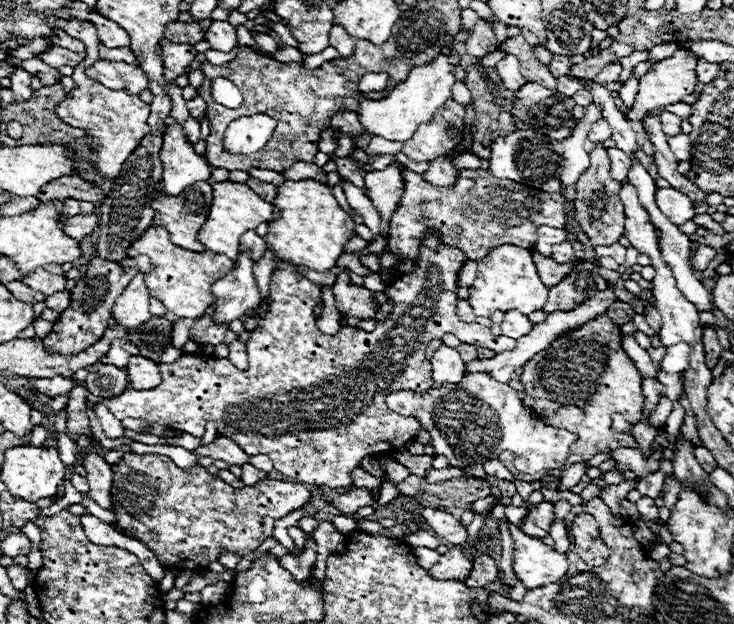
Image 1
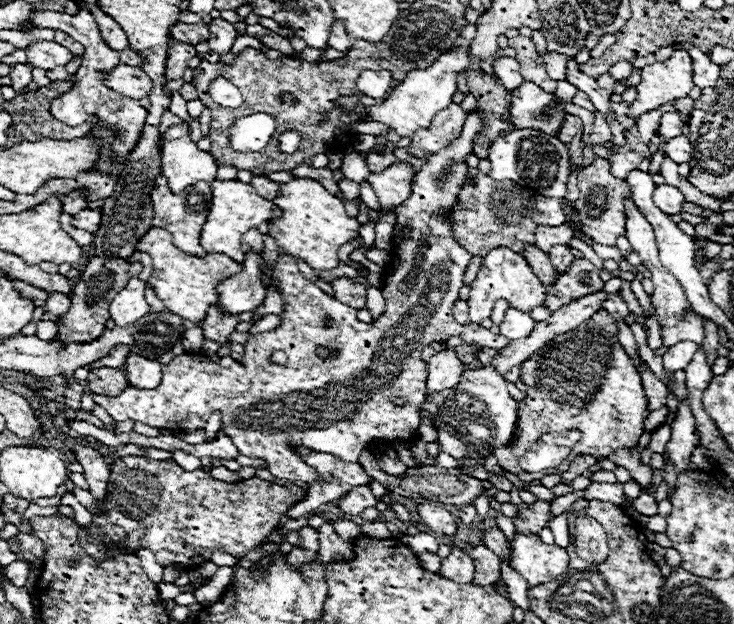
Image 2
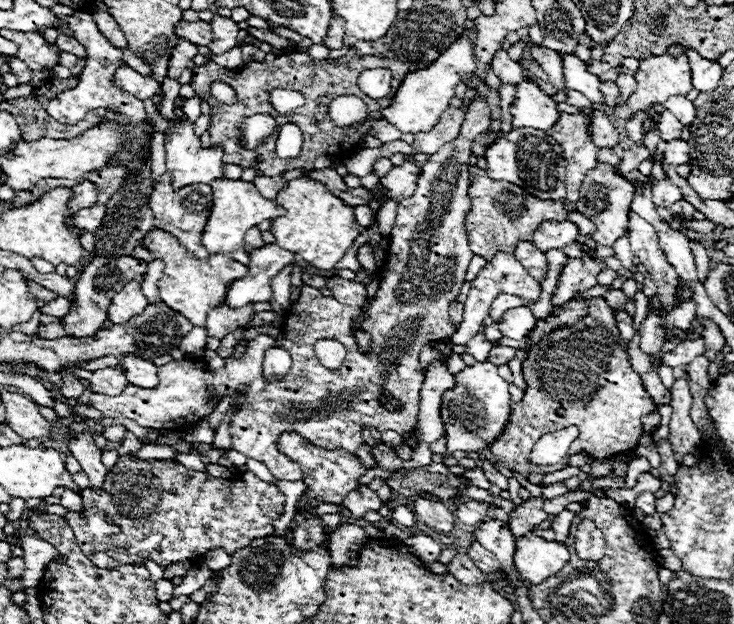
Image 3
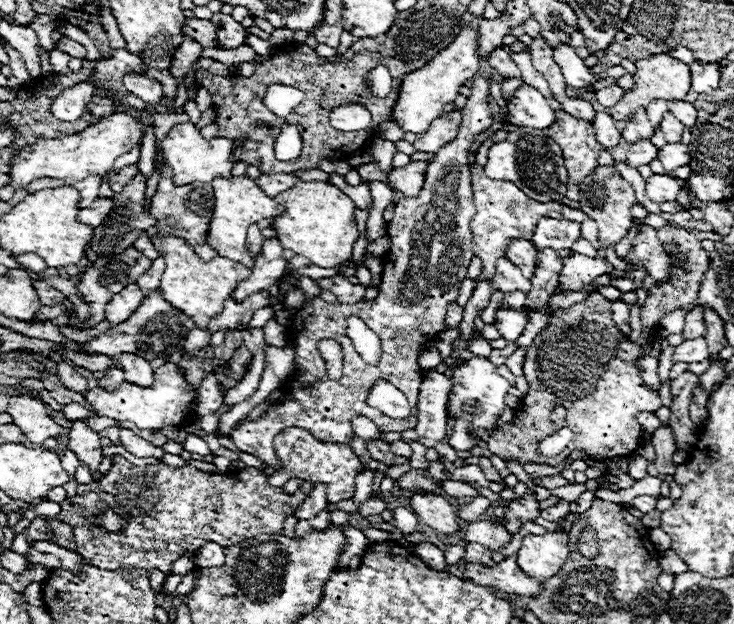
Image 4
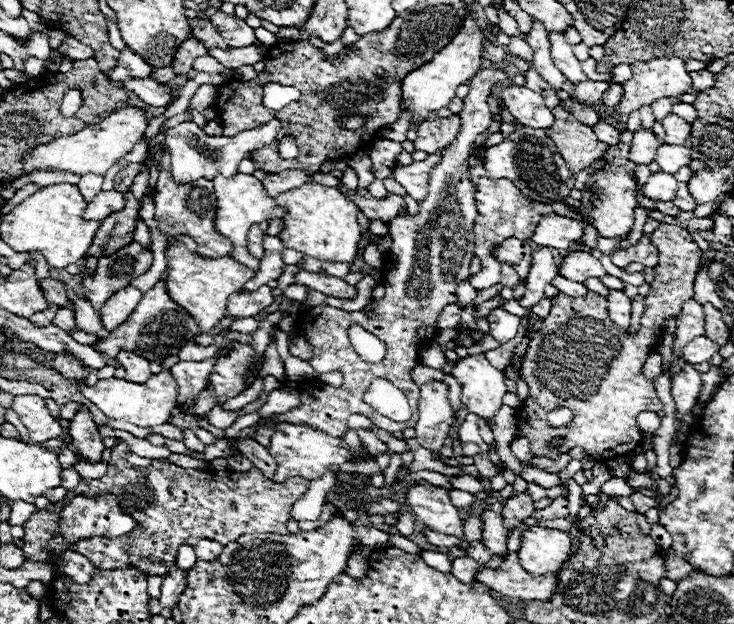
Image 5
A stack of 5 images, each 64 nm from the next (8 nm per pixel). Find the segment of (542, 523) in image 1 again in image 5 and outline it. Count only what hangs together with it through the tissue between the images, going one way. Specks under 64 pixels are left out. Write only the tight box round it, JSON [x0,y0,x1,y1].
[502,492,536,530]

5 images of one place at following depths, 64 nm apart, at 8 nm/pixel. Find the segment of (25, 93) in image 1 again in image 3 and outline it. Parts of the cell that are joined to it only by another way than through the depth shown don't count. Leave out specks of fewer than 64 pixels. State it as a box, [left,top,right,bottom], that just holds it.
[10,58,32,84]

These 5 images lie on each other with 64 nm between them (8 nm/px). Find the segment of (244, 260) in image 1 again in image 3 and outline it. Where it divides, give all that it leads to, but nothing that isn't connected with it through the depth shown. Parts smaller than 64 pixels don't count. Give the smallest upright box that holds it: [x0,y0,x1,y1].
[224,244,294,308]

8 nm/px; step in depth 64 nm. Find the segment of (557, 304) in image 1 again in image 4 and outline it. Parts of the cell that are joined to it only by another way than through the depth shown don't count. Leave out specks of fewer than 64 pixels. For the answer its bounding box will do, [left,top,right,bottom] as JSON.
[560,254,606,290]

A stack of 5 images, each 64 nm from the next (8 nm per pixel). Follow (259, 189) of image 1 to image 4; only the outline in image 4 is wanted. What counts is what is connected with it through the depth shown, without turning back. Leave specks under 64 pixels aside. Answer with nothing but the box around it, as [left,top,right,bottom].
[256,174,298,198]

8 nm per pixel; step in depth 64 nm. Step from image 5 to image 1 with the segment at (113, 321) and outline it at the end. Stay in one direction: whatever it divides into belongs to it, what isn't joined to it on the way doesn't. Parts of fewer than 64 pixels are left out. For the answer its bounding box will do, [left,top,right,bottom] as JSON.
[112,272,152,328]

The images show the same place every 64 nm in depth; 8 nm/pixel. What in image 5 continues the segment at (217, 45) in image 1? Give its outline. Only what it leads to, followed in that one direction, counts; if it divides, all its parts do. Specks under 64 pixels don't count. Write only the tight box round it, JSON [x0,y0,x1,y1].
[210,12,256,48]

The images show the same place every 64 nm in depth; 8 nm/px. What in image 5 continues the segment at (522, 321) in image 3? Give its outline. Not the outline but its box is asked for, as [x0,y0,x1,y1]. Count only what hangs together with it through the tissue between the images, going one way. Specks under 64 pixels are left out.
[488,308,520,344]

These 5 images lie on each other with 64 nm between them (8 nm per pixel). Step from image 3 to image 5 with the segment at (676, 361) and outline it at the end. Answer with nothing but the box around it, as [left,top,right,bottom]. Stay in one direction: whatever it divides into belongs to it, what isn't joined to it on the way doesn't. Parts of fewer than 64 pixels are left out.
[680,336,718,364]

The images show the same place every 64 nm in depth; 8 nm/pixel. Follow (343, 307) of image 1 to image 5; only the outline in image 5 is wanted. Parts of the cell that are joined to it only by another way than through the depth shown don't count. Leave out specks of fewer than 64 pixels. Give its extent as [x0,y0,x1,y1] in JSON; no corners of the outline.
[296,270,356,300]

